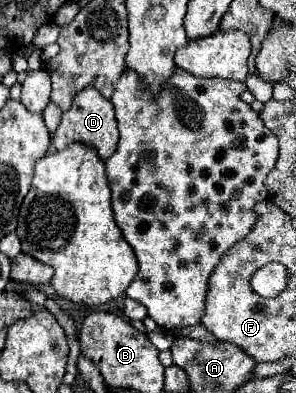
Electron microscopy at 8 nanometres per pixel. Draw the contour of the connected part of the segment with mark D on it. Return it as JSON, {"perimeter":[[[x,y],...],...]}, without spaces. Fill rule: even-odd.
{"perimeter":[[[85,88],[85,90],[81,90],[81,94],[77,94],[77,98],[73,100],[73,106],[63,114],[61,126],[53,134],[51,142],[53,142],[55,150],[63,150],[73,142],[81,142],[81,144],[87,144],[87,146],[95,148],[101,160],[107,160],[117,148],[119,134],[117,134],[115,124],[117,124],[117,120],[115,120],[113,104],[109,100],[101,98],[101,94],[97,94],[97,90]]]}

